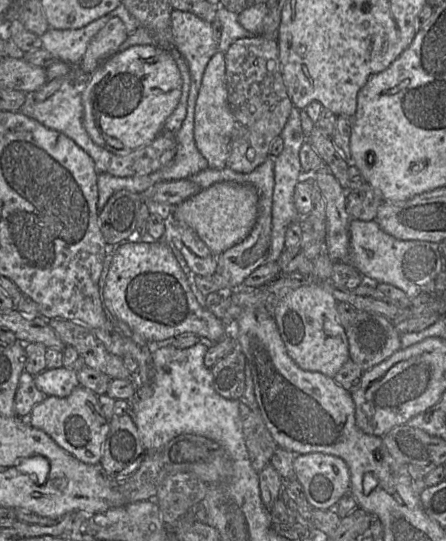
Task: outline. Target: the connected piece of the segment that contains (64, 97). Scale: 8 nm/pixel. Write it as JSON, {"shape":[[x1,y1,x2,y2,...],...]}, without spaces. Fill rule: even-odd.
{"shape":[[73,68,71,74,66,76,60,88,49,98,42,102,35,102,32,94,26,94,26,100,19,112,41,123,43,126,63,133,83,149,93,160,98,174,106,173,113,157,113,153,97,145,90,138,83,123,82,86,90,76]]}

